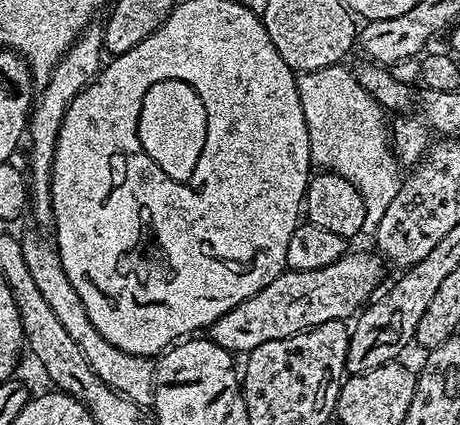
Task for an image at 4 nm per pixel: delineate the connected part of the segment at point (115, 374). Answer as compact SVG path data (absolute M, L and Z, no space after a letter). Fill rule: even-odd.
M40 234L23 235L20 238L20 247L22 248L22 257L26 259L26 268L30 268L30 277L34 280L34 285L38 287L38 292L42 292L46 304L50 304L54 316L58 316L62 328L66 328L66 332L73 338L74 344L78 344L78 348L82 348L82 356L86 356L86 360L90 364L90 368L94 368L94 372L104 381L107 386L114 388L122 396L126 396L131 402L148 408L152 405L152 388L156 385L156 367L152 358L143 358L142 356L134 356L130 352L122 352L122 348L114 348L114 344L110 344L110 340L106 340L102 336L102 332L98 332L98 328L94 328L94 324L90 324L90 316L86 316L86 308L82 308L82 300L78 300L78 292L74 292L74 284L70 284L70 279L66 277L66 268L62 268L62 260L58 256L55 245L51 241L48 242Z

